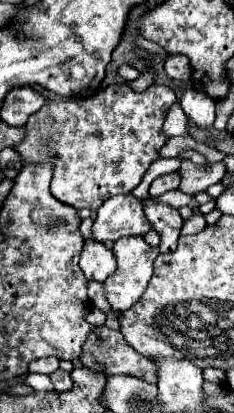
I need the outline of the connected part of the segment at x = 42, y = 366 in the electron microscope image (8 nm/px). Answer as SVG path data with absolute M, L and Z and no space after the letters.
M57 357L37 359L37 361L31 361L31 365L29 365L29 373L41 373L41 375L51 375L57 369L59 369L59 359Z

